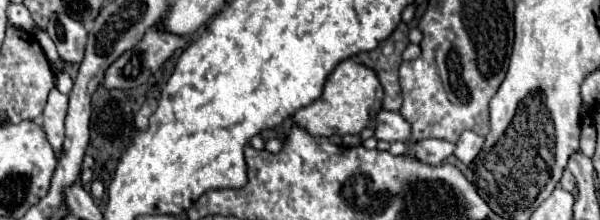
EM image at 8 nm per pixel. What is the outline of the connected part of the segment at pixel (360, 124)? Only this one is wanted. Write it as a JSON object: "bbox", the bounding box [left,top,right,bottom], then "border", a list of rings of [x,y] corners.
{"bbox":[291,59,383,137],"border":[[[345,59],[327,77],[323,95],[317,101],[313,101],[311,105],[301,107],[291,119],[297,127],[301,127],[313,135],[323,135],[323,137],[347,135],[347,133],[357,135],[357,133],[361,133],[361,129],[369,127],[371,109],[375,115],[381,109],[381,99],[383,99],[383,89],[381,89],[377,75],[371,69],[367,69],[365,65],[357,63],[355,59]]]}

